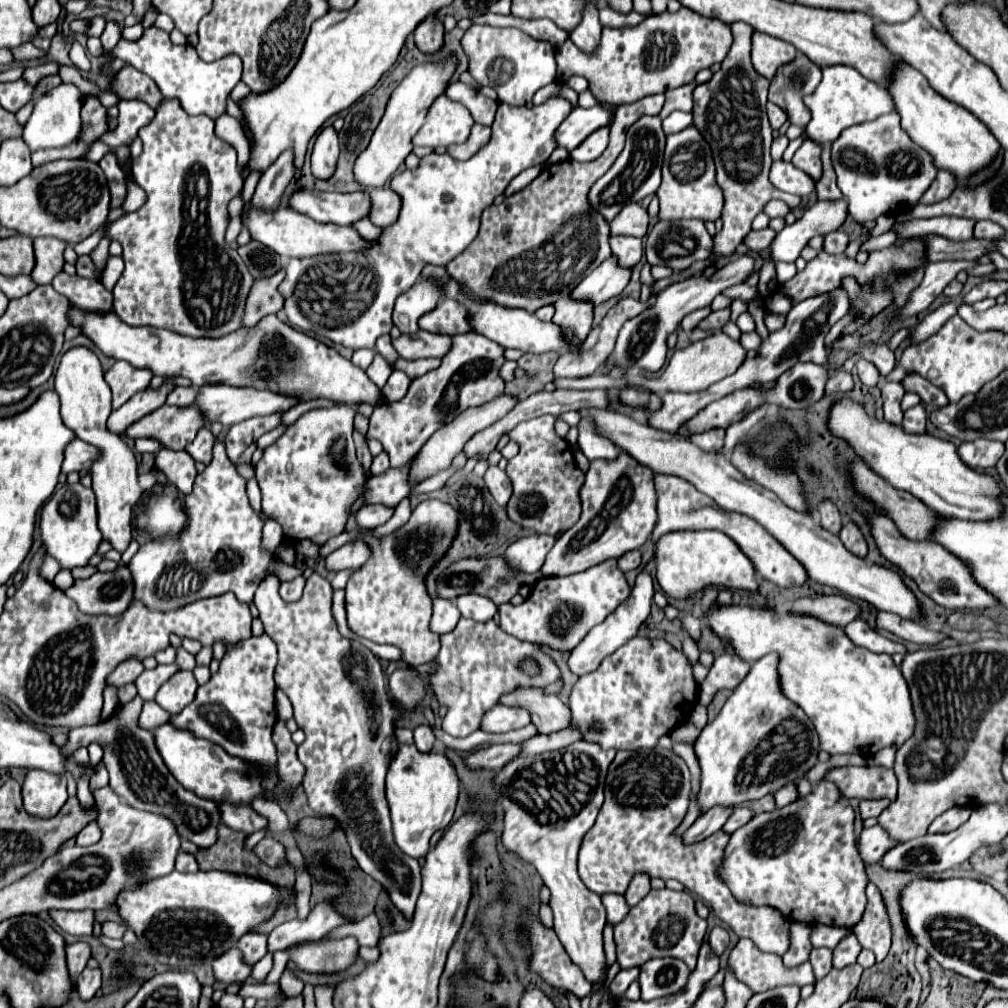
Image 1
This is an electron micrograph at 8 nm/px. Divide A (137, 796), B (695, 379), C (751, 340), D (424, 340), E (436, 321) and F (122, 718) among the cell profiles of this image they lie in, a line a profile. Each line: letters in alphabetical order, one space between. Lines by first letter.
A F
B
C
D
E

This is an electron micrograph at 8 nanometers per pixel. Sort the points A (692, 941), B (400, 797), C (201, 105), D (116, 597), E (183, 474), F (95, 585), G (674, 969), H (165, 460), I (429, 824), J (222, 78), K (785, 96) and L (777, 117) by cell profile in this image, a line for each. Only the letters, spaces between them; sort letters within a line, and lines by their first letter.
A
B I
C J
D F
E H
G
K
L

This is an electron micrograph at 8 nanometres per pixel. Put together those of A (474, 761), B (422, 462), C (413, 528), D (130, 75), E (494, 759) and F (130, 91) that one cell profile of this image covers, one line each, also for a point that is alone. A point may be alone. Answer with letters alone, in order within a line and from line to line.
A E
B
C
D F

